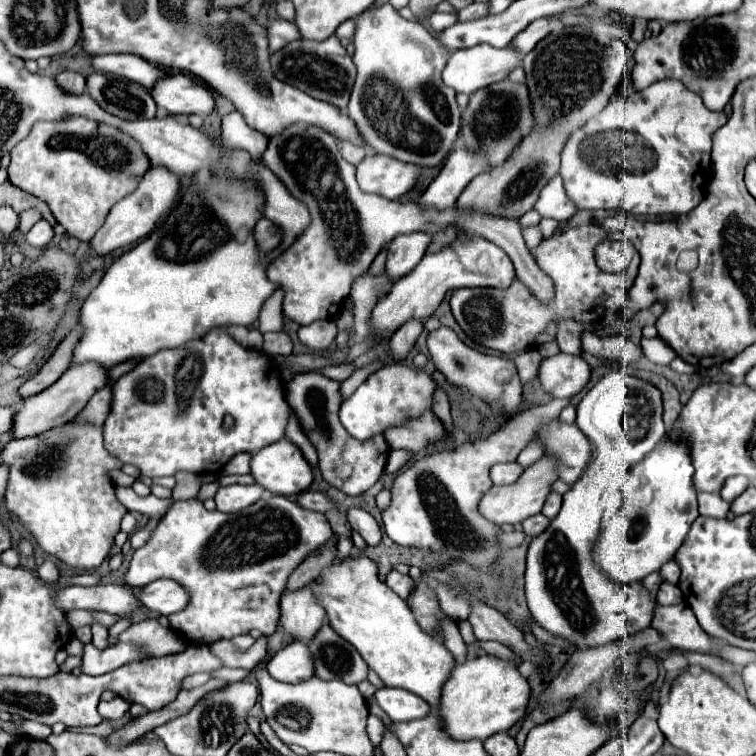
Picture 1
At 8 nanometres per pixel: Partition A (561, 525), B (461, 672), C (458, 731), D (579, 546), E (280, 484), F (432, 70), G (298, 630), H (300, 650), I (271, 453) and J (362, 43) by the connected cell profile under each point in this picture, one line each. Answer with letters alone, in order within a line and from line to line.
A D
B C
E I
F J
G
H

